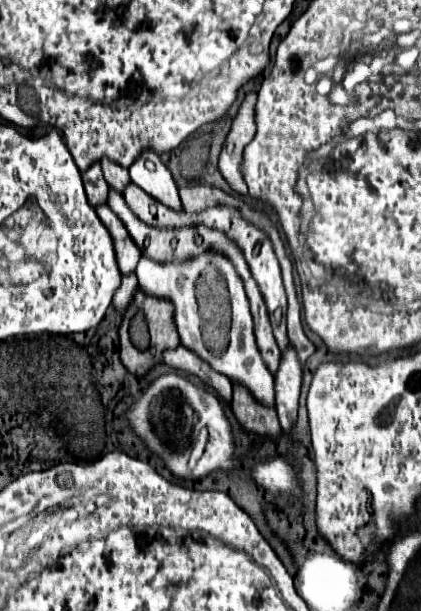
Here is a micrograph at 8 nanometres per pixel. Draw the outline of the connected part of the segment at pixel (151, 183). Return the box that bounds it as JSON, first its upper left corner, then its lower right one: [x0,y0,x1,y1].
[129,152,183,212]

